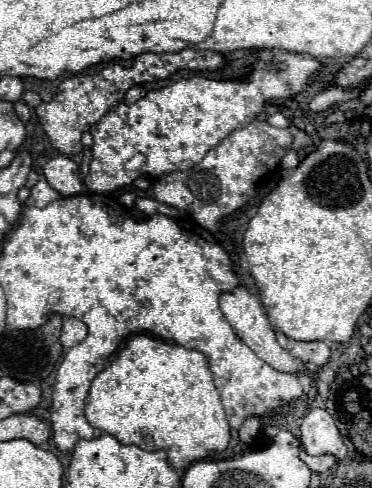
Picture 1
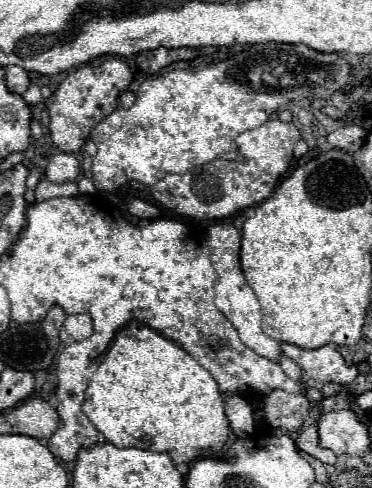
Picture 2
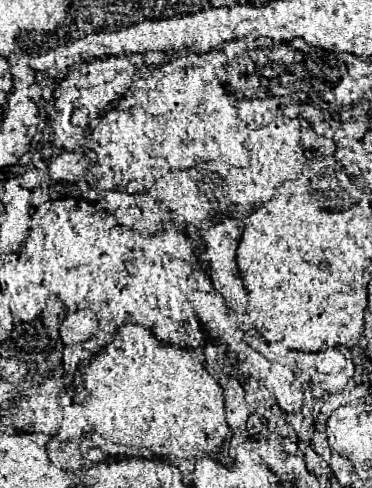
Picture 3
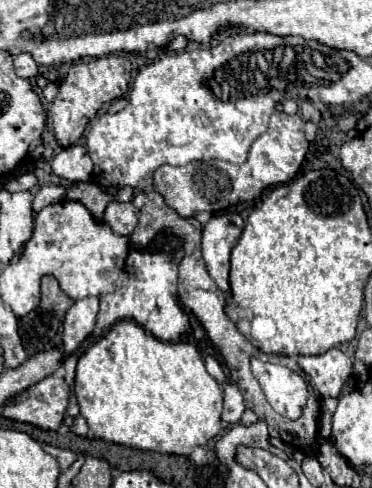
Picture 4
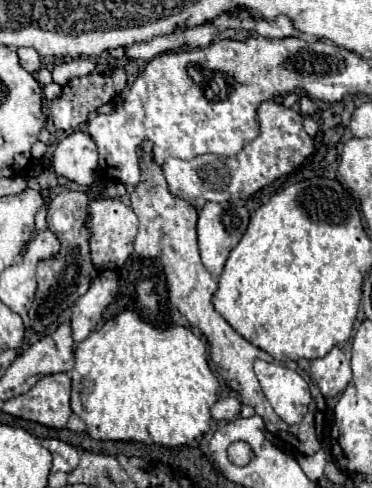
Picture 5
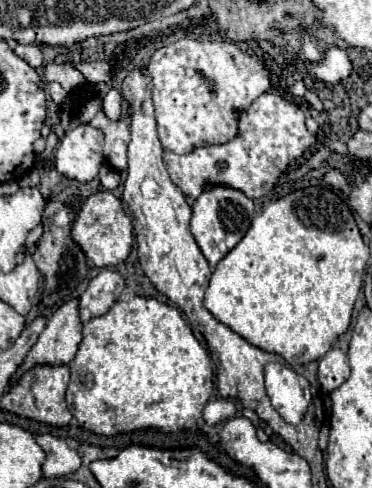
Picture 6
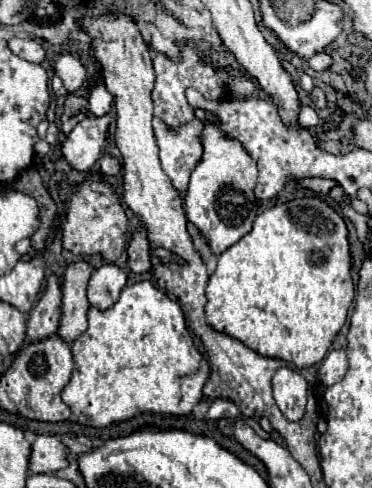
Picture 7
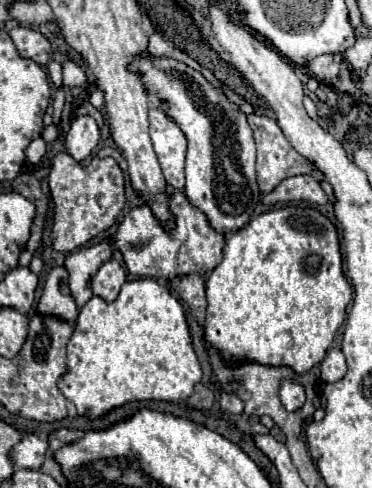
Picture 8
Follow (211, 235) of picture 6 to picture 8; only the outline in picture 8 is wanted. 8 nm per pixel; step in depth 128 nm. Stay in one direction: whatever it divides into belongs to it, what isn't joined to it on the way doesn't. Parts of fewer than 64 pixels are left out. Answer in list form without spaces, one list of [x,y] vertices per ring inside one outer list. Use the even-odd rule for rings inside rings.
[[[144,54],[132,60],[128,70],[140,76],[140,84],[144,84],[146,94],[152,94],[160,100],[162,112],[174,120],[188,140],[184,188],[188,200],[206,212],[214,230],[240,230],[260,202],[254,170],[256,144],[246,114],[238,104],[230,102],[218,86],[208,82],[202,72],[186,66],[180,60]]]

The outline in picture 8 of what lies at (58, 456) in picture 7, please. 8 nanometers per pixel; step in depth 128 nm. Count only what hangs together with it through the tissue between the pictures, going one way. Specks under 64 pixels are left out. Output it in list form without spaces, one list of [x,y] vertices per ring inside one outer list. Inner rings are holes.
[[[28,434],[10,450],[10,460],[14,462],[16,468],[38,470],[44,462],[46,448],[48,448],[48,440],[42,440],[36,434]]]

